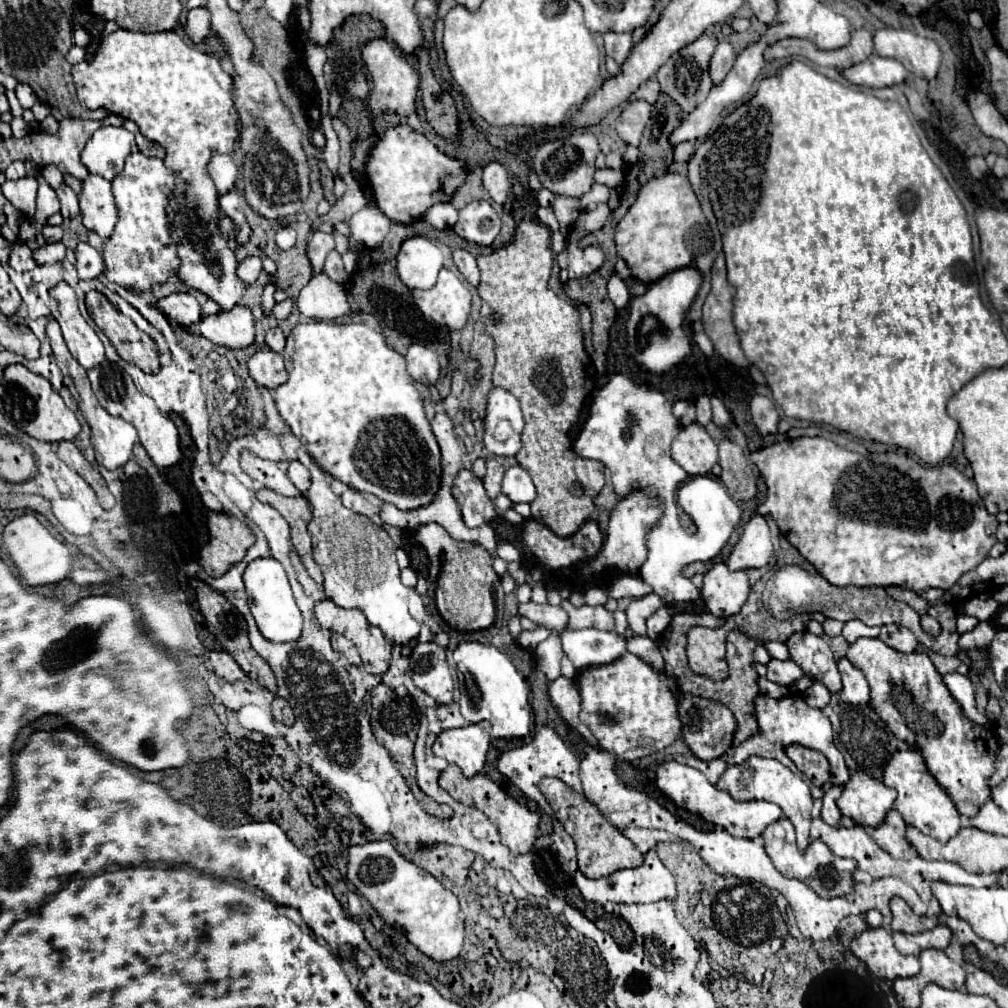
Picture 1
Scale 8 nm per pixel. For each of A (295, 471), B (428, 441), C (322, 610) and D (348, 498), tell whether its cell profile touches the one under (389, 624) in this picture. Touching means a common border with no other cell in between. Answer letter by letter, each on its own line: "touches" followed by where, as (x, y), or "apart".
A: touches (309, 474)
B: touches (314, 460)
C: touches (361, 612)
D: touches (351, 509)

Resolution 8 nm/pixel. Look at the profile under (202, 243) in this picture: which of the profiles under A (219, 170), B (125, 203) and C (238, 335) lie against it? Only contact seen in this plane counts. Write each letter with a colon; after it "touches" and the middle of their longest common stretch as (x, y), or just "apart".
A: touches (209, 173)
B: touches (167, 215)
C: touches (229, 309)

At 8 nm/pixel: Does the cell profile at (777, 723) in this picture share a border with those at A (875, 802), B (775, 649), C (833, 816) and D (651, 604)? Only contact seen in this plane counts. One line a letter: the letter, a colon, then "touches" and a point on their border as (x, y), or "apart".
A: touches (847, 781)
B: apart
C: touches (830, 788)
D: apart

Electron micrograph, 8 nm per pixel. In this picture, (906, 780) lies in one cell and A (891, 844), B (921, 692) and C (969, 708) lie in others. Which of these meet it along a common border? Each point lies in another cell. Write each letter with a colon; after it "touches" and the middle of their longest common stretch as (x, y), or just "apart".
A: touches (900, 815)
B: touches (936, 780)
C: apart

